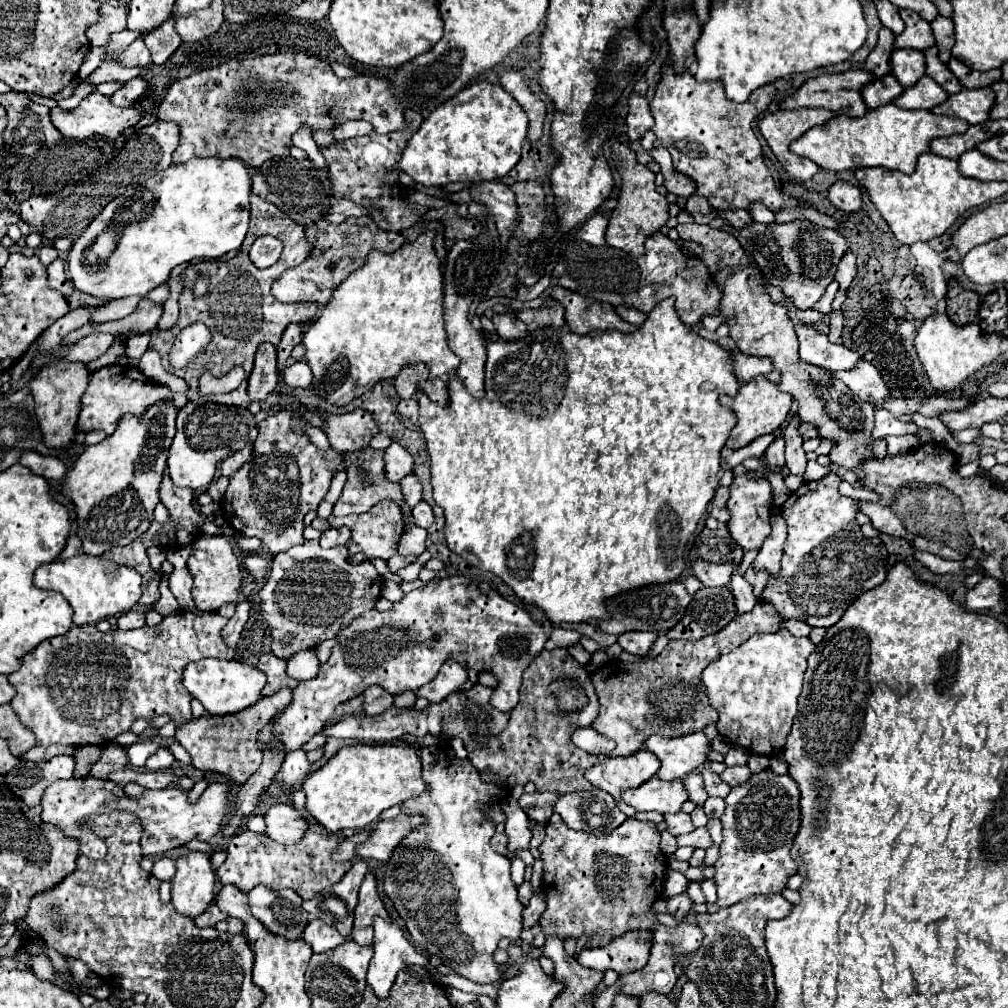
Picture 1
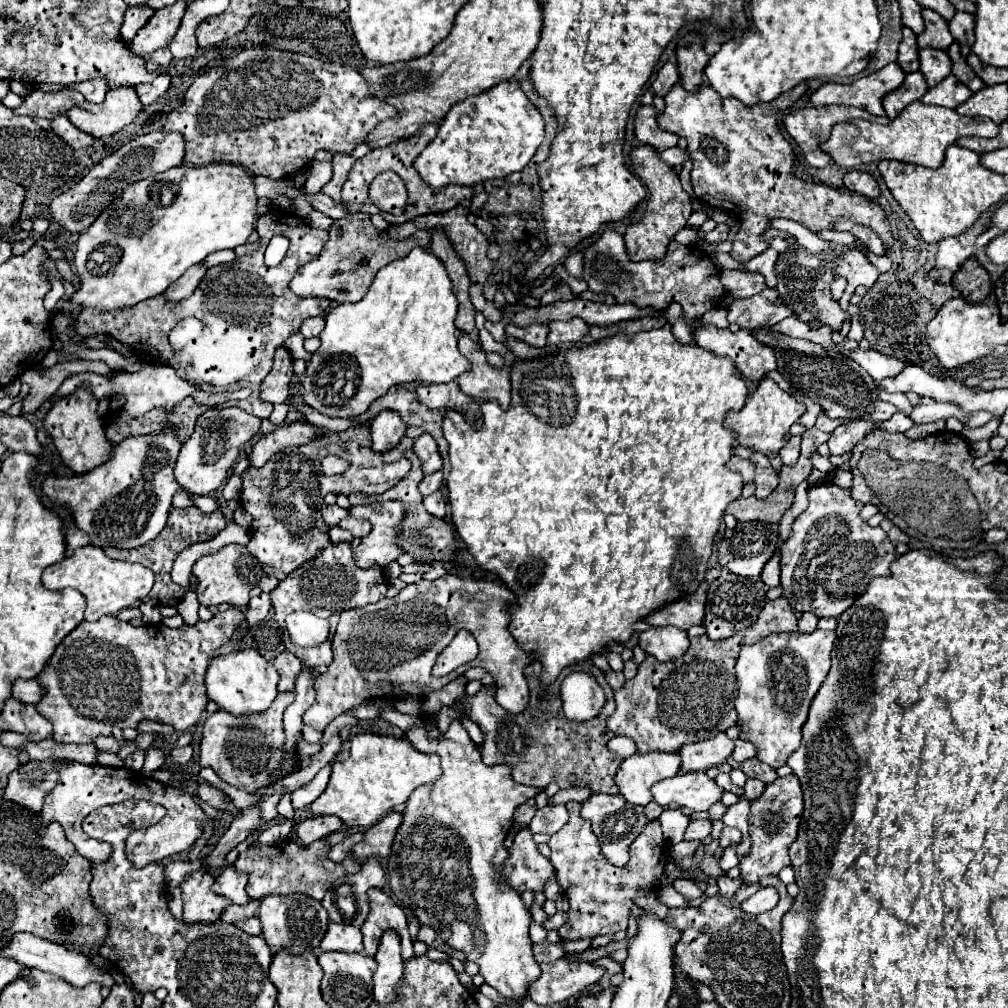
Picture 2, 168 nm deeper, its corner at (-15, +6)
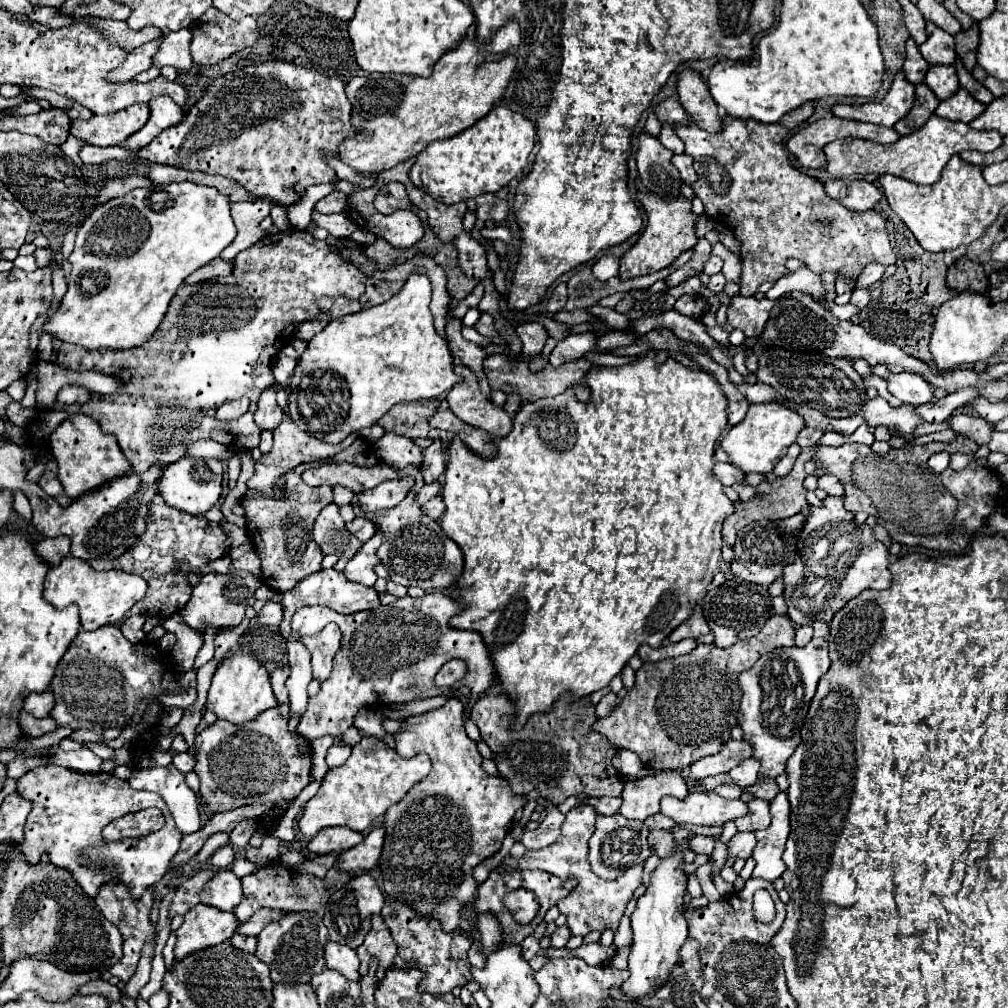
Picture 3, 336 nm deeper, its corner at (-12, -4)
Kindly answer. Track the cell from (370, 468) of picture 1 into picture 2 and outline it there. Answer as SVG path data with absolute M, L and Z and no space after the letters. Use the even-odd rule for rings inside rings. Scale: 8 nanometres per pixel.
M406 438L396 448L388 450L386 454L382 454L386 462L396 462L400 458L408 458L412 462L412 472L400 484L396 484L396 488L392 488L392 490L388 490L388 492L384 492L380 496L352 494L350 496L350 502L352 504L372 504L372 502L384 502L384 500L400 500L400 502L404 502L406 508L404 508L404 520L402 520L402 532L400 532L400 546L404 548L404 552L410 554L410 556L414 556L414 562L416 564L434 564L434 562L450 562L450 564L454 564L456 562L456 550L460 548L460 544L456 540L454 530L448 526L448 522L442 520L442 518L432 516L422 506L422 496L420 496L420 490L418 490L418 484L424 478L422 460L414 454L412 448L414 448L414 440L412 438Z

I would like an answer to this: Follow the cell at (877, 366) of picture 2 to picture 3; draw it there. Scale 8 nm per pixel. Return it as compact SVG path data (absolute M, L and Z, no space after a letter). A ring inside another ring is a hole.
M889 374L887 378L887 390L899 398L901 402L905 404L913 404L913 406L919 406L919 404L927 404L933 400L933 392L931 392L931 386L919 378L917 374Z

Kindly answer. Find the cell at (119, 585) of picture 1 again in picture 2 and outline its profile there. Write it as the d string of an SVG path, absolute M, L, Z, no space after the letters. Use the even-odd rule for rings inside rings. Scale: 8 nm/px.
M82 546L62 562L48 566L42 574L42 584L48 590L64 590L66 586L80 590L86 598L86 620L98 620L104 614L118 614L124 608L136 606L150 592L154 572L142 564L116 562L108 558L102 548Z

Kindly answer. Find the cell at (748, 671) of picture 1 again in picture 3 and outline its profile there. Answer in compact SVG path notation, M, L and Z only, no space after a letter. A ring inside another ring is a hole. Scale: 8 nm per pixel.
M813 638L803 648L777 648L769 654L763 654L753 668L739 674L743 698L737 718L745 732L743 740L753 746L753 758L761 762L759 776L777 778L785 772L787 758L801 742L801 726L819 678L829 670L829 666L831 660L827 656L827 640Z

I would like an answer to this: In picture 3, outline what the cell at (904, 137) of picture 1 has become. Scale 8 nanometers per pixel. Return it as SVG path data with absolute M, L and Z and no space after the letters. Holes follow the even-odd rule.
M933 114L919 130L901 136L899 142L893 144L877 144L863 138L843 138L827 144L827 172L835 178L851 178L861 174L893 174L917 184L935 184L941 178L941 170L953 154L959 154L961 150L993 152L1001 146L1001 142L1003 138L995 130L977 132L969 124L943 120Z

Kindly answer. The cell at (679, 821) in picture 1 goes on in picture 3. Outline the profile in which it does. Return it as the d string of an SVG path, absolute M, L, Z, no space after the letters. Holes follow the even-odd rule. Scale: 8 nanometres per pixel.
M693 834L689 840L689 848L695 854L711 854L713 852L713 840L709 836L701 836L701 834Z

